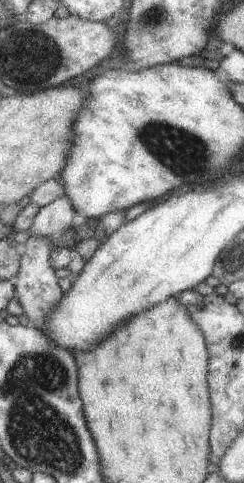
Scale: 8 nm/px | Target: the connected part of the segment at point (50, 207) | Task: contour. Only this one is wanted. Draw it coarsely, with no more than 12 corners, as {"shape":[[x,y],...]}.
{"shape":[[64,195],[38,210],[30,236],[55,237],[89,221]]}

